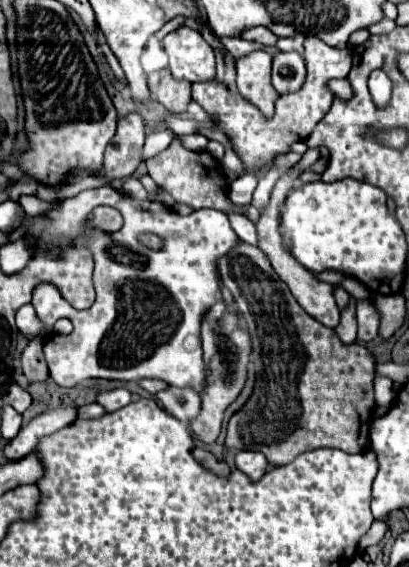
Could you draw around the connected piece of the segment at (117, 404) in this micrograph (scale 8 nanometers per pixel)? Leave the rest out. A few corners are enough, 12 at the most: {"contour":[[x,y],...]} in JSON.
{"contour":[[123,387],[99,391],[97,403],[109,411],[131,403],[131,393]]}

